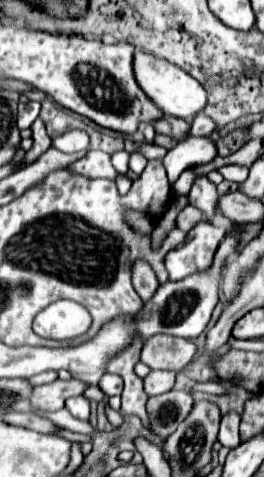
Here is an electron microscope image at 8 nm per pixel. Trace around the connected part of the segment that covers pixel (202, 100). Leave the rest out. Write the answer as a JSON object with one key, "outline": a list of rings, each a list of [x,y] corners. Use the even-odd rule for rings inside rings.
{"outline":[[[135,52],[135,56],[133,56],[133,74],[135,74],[135,80],[137,80],[139,88],[167,116],[193,118],[207,104],[207,92],[203,90],[203,86],[195,78],[191,78],[185,70],[181,70],[179,66],[175,66],[175,64],[163,60],[163,58],[157,58],[157,56],[147,54],[147,52]]]}

